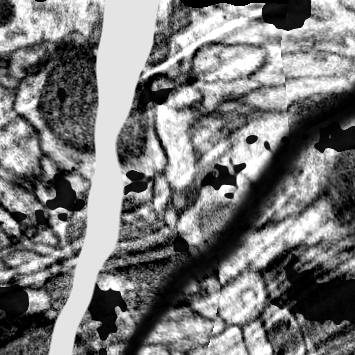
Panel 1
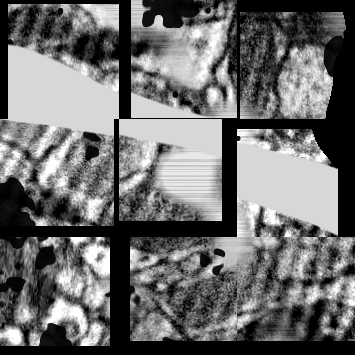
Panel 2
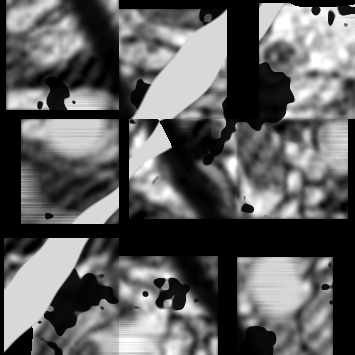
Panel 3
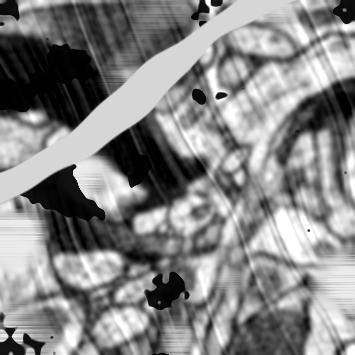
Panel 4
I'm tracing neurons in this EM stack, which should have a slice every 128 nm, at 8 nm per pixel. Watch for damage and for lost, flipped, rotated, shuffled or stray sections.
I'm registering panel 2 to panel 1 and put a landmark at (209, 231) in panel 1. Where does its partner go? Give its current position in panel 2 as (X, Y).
(127, 146)

